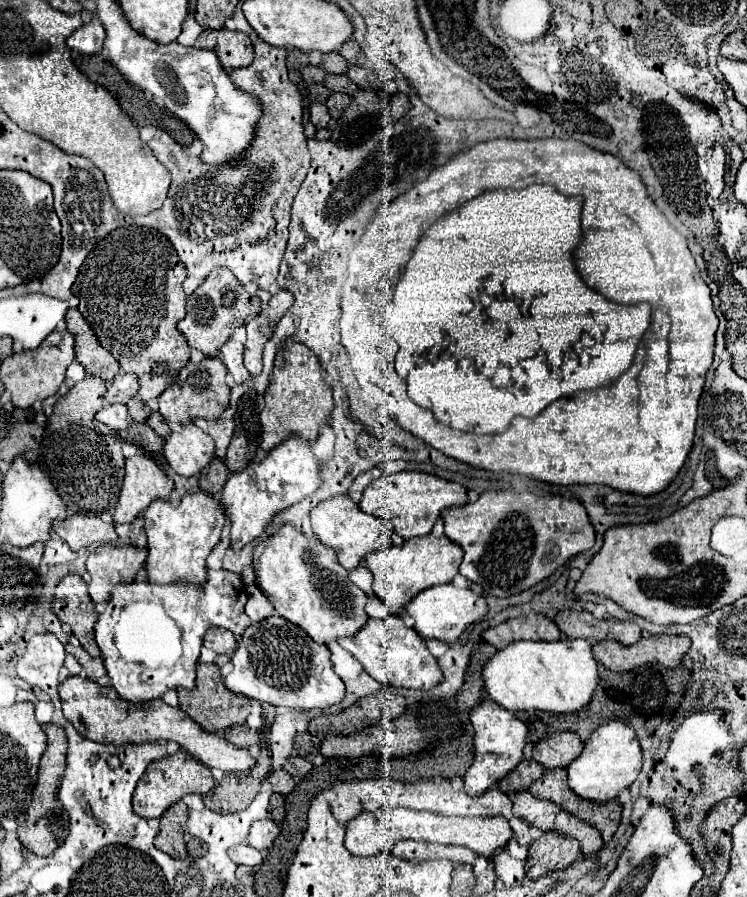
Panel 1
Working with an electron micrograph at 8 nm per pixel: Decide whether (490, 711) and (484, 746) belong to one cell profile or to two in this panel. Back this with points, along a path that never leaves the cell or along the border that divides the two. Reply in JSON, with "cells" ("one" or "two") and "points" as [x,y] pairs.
{"cells":"one","points":[[488,731],[484,745]]}

